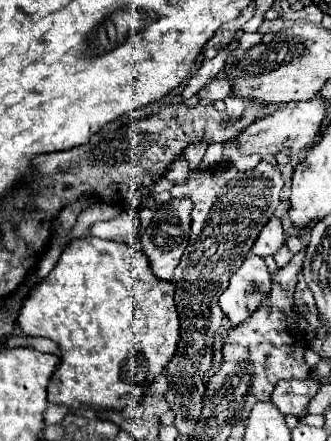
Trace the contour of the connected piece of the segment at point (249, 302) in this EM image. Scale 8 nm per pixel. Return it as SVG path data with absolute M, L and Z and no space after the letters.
M250 255L244 265L232 273L228 289L220 295L220 307L230 319L232 327L246 321L258 311L264 297L270 293L272 277L262 257Z

